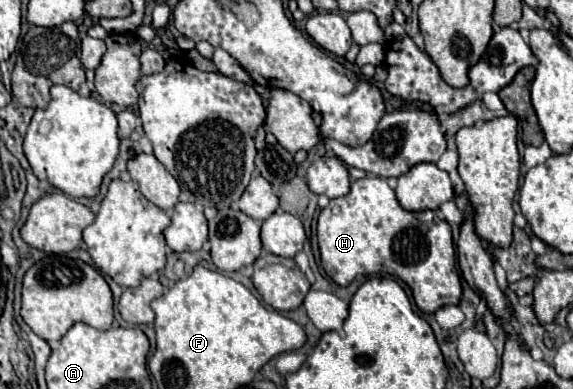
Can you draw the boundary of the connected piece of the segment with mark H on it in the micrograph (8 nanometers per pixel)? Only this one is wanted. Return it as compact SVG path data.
M366 175L354 181L344 197L330 199L330 205L322 209L318 217L318 245L322 269L336 285L346 287L356 275L388 273L400 277L412 289L412 297L422 313L434 313L438 307L458 305L460 301L462 285L456 271L456 255L450 225L438 219L438 215L430 209L416 213L404 211L394 195L394 189L382 177Z

